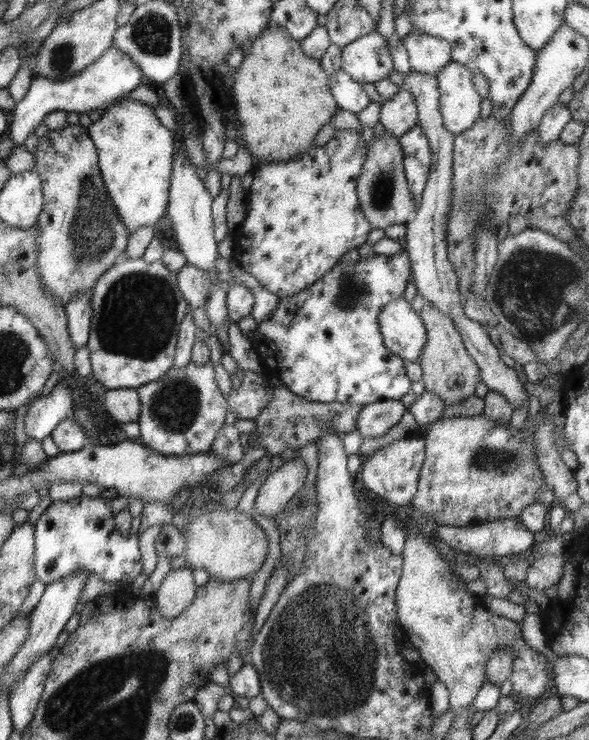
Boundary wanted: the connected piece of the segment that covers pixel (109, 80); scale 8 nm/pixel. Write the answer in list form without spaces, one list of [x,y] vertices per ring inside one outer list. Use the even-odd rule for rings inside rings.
[[[112,46],[106,53],[102,54],[96,63],[84,69],[80,75],[72,76],[72,79],[56,82],[46,79],[46,77],[34,77],[30,83],[26,98],[20,103],[16,103],[12,112],[12,119],[6,134],[12,139],[15,147],[24,146],[24,140],[35,132],[36,127],[41,125],[44,118],[56,110],[62,110],[69,114],[88,113],[93,110],[100,110],[103,106],[108,108],[112,104],[118,103],[127,98],[128,93],[132,93],[142,84],[144,76],[142,70],[134,60]]]

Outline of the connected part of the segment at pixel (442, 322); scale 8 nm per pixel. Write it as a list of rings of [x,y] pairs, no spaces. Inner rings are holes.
[[[428,302],[422,307],[420,317],[427,330],[426,346],[419,358],[425,390],[439,396],[446,407],[454,406],[474,395],[476,385],[481,382],[478,365],[466,350],[454,322],[445,312],[440,312]]]

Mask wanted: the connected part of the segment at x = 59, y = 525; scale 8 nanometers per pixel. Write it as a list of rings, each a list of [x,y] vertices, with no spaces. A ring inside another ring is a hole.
[[[82,494],[70,500],[52,502],[34,526],[34,542],[36,578],[45,585],[68,578],[76,572],[86,572],[98,574],[100,579],[106,583],[121,581],[123,587],[125,584],[132,584],[138,574],[143,573],[138,534],[131,534],[128,531],[120,535],[120,531],[116,531],[115,516],[110,511],[108,500],[103,495],[88,497]]]

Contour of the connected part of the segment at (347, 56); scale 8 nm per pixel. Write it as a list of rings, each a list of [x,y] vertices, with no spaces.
[[[377,29],[342,49],[341,70],[358,83],[378,83],[394,71],[388,38]]]

